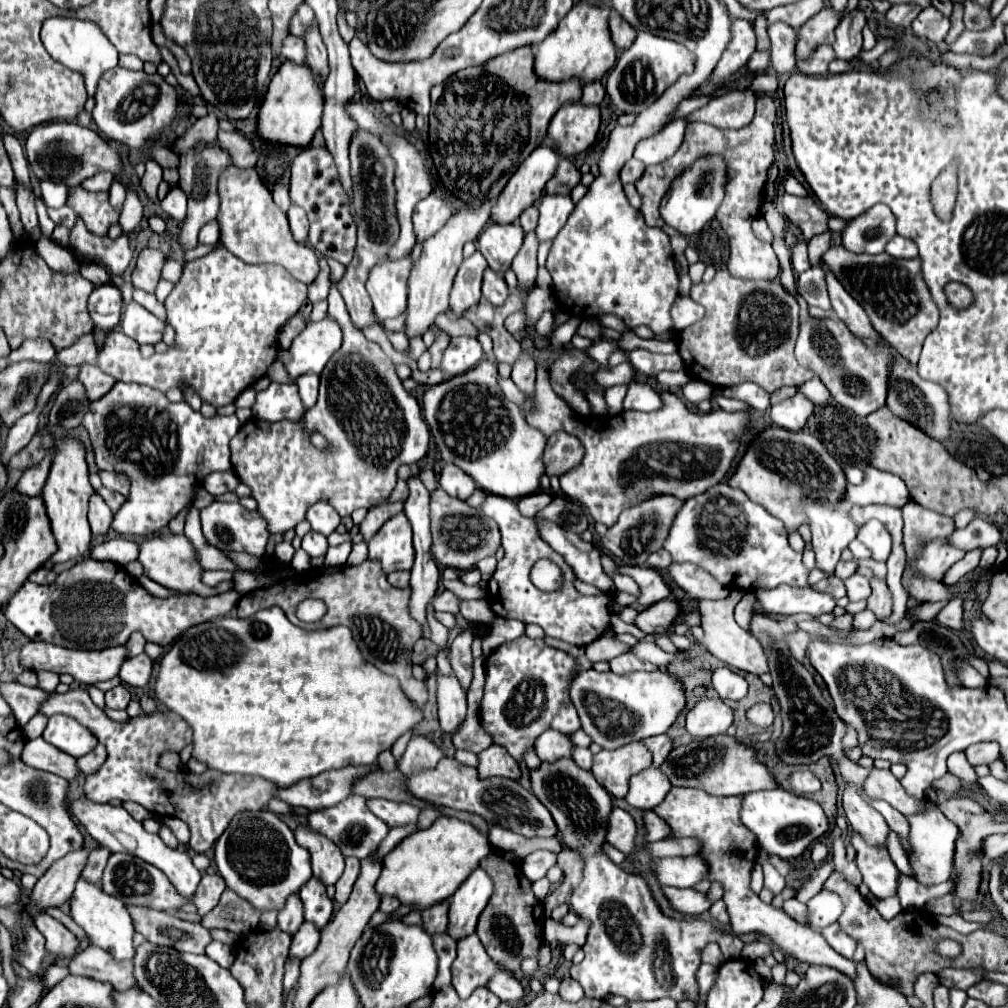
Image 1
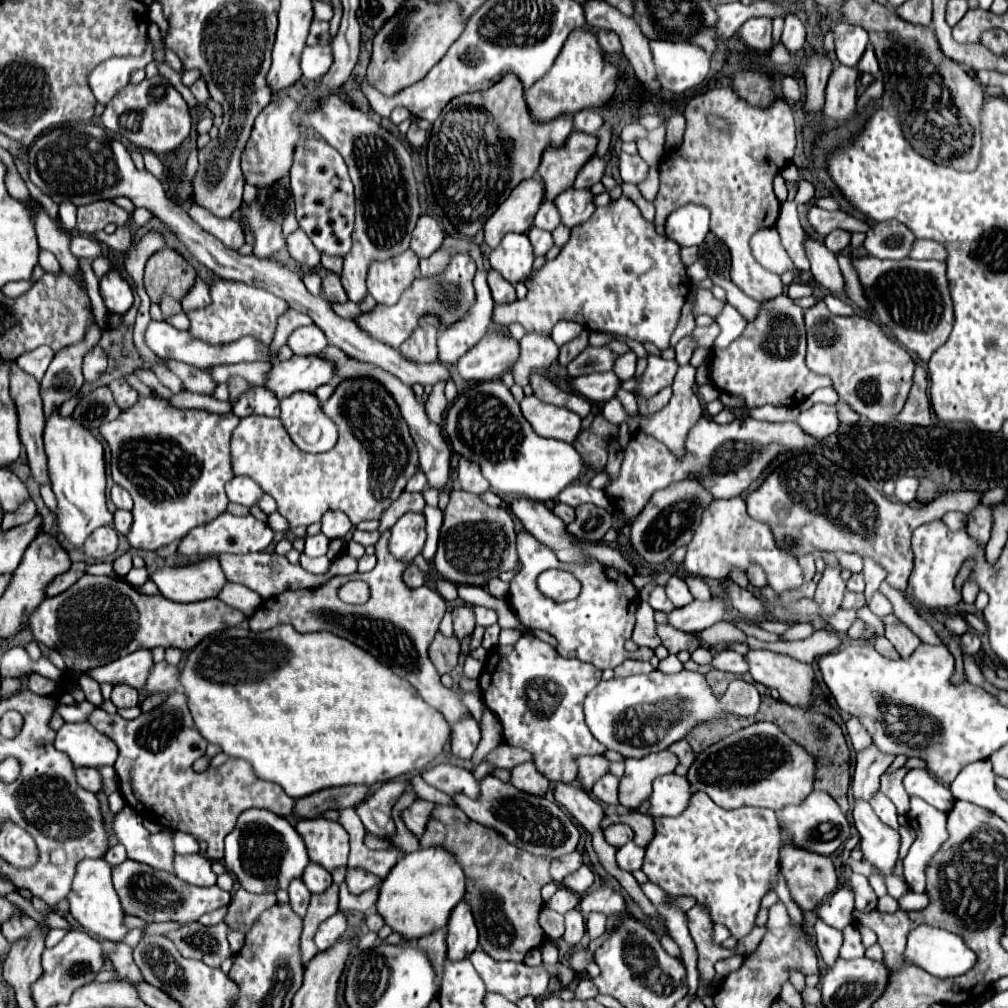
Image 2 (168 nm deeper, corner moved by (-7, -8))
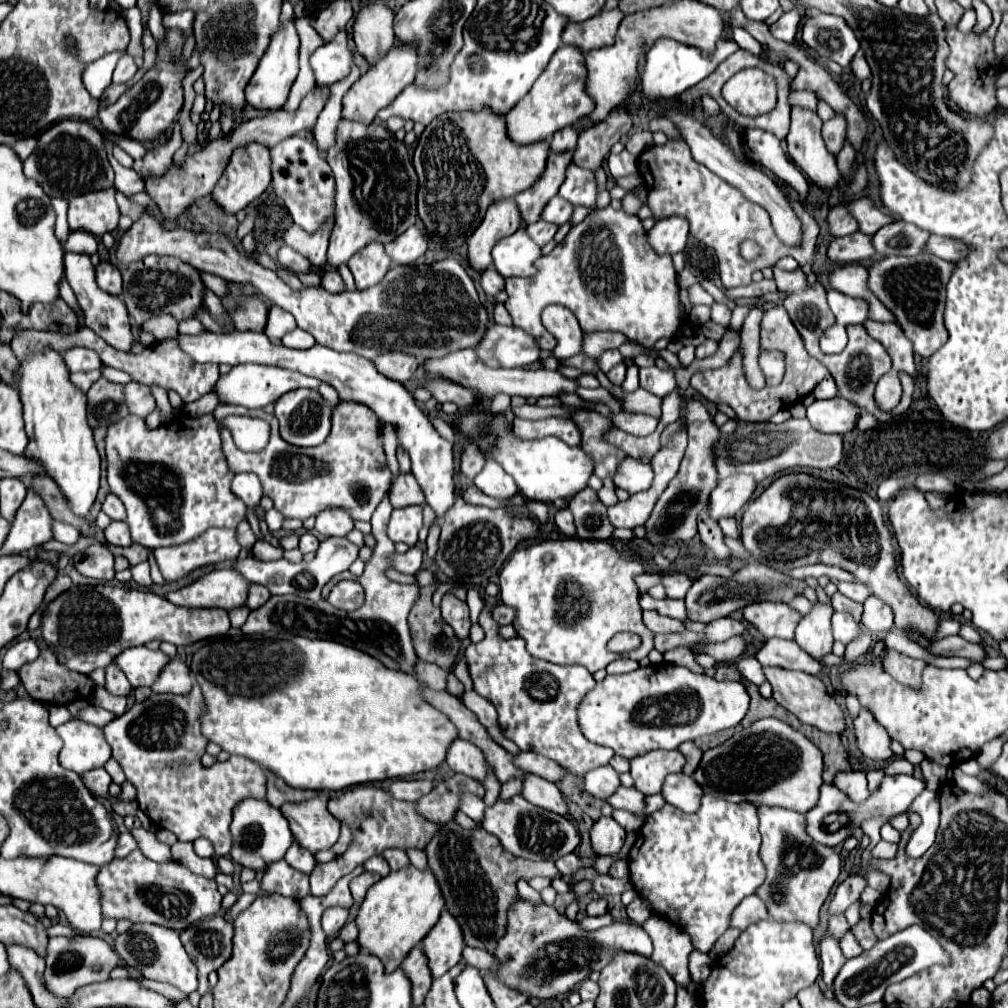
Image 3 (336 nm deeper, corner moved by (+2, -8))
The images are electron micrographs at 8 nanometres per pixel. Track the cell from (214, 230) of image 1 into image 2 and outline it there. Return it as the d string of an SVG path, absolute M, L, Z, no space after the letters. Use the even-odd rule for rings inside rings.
M190 204L186 208L186 212L198 226L202 226L206 232L216 236L224 246L228 246L232 250L238 250L244 244L244 232L242 232L242 228L240 228L240 224L236 220L216 218L208 210L202 210L196 204Z

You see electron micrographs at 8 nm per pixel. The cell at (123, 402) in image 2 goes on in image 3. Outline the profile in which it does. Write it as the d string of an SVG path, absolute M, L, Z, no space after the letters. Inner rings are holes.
M129 382L125 386L125 398L127 398L129 412L139 418L147 418L155 410L155 398L147 386Z

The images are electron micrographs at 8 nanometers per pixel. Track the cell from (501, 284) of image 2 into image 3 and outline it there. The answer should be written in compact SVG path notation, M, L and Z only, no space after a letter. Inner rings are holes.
M489 266L481 274L481 286L483 286L483 290L485 290L487 296L495 296L497 292L501 292L505 288L505 278L493 266Z

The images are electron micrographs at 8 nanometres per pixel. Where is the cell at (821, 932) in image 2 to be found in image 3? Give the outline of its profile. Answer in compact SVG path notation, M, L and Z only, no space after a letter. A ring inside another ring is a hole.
M825 934L825 938L821 940L819 958L821 958L823 982L825 982L827 986L831 986L831 982L835 980L835 974L839 974L839 970L843 968L843 962L847 962L847 958L845 958L843 952L839 950L839 944L835 944L835 940L829 938L829 934Z

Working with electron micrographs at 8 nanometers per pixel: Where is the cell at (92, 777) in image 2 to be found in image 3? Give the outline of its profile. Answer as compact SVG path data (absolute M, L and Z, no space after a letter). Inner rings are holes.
M95 768L95 770L89 770L83 774L83 782L85 786L99 798L105 798L109 794L109 784L113 782L111 776L107 774L105 768Z

